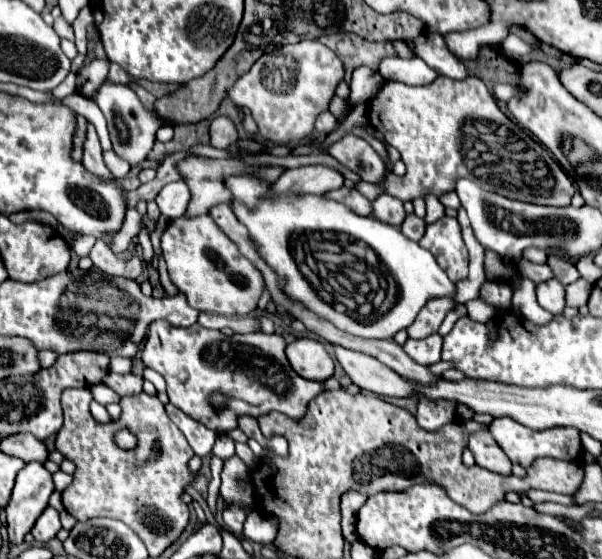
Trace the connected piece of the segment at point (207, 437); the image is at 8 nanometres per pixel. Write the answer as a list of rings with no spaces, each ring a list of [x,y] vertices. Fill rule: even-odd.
[[[166,404],[166,412],[168,412],[170,420],[180,428],[180,432],[186,436],[186,440],[196,456],[204,458],[206,454],[210,454],[212,444],[216,440],[216,434],[210,428],[196,422],[188,414],[184,414],[180,408],[176,408],[174,404]]]

